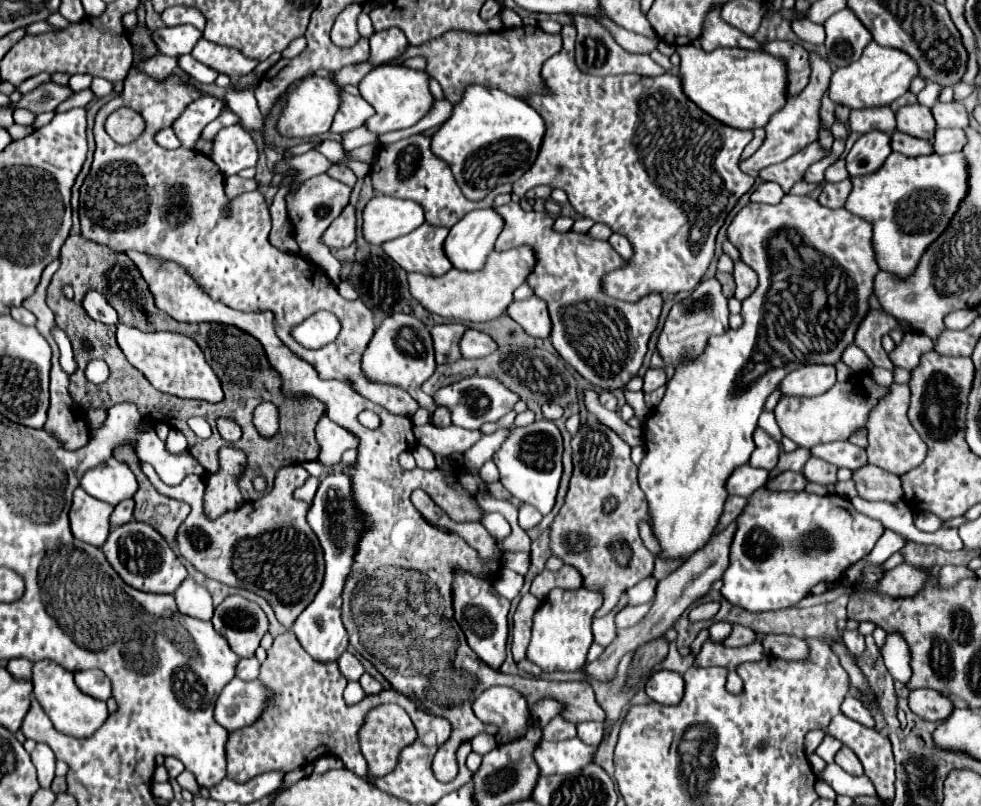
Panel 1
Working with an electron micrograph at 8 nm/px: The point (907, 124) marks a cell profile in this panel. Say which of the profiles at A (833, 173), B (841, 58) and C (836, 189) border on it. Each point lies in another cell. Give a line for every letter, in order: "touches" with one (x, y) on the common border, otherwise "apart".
A: apart
B: apart
C: apart

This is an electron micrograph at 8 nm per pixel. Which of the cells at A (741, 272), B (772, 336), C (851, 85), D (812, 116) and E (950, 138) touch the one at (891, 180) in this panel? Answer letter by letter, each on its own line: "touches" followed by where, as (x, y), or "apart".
A: apart
B: touches (872, 233)
C: apart
D: apart
E: touches (946, 153)

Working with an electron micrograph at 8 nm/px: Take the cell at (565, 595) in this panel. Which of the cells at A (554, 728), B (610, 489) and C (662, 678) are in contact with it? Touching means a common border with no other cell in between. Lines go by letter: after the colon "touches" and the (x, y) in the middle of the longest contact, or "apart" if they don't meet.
A: apart
B: touches (596, 591)
C: apart

